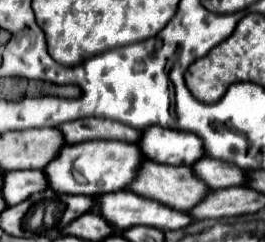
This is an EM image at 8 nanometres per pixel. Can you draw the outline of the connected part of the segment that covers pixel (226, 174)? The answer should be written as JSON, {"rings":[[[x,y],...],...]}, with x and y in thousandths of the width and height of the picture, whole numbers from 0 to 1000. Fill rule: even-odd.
{"rings":[[[804,649],[743,657],[743,674],[728,674],[721,698],[766,756],[781,756],[804,781],[925,764],[917,698],[879,690],[879,674],[834,674],[826,657],[804,657]]]}

